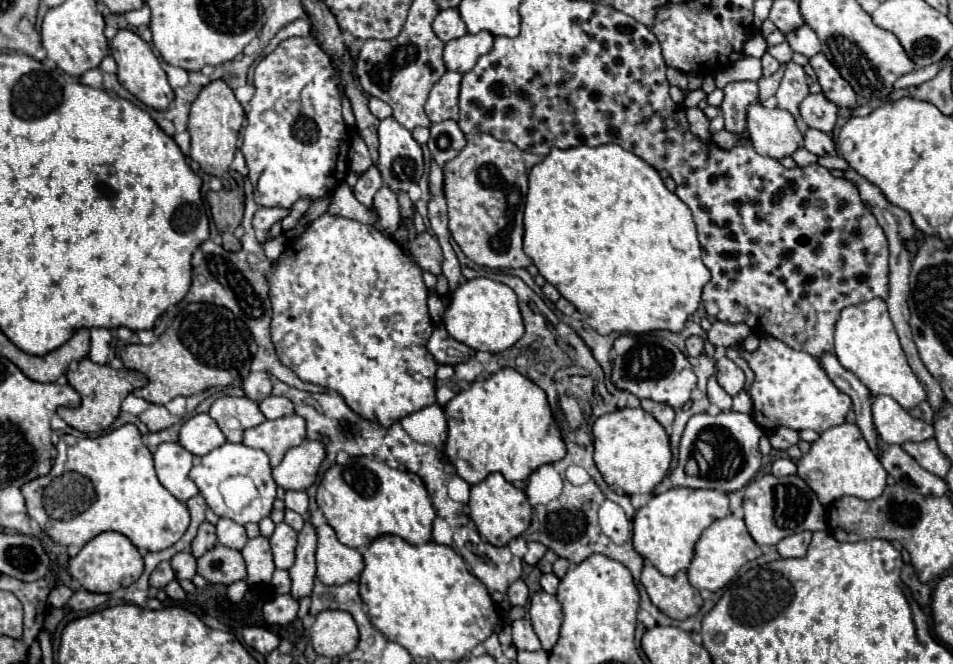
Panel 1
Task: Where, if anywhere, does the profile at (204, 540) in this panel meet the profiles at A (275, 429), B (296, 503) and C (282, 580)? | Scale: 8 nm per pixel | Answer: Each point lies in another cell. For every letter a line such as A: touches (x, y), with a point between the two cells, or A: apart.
A: apart
B: apart
C: apart

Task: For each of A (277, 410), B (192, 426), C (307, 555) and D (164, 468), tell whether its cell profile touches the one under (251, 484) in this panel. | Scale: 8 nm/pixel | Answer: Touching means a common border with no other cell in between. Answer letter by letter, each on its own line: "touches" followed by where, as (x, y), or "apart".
A: apart
B: touches (212, 449)
C: apart
D: touches (191, 478)

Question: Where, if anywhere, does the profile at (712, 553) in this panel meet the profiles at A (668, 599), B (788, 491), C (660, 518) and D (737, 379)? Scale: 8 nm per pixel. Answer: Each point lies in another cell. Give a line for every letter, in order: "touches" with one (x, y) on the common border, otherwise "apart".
A: touches (691, 584)
B: touches (749, 533)
C: touches (700, 535)
D: apart

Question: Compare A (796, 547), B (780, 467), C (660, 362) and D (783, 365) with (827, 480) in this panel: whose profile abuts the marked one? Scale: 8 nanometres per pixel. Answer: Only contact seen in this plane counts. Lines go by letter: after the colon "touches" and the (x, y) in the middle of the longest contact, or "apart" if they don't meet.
A: apart
B: touches (796, 467)
C: apart
D: touches (831, 427)

